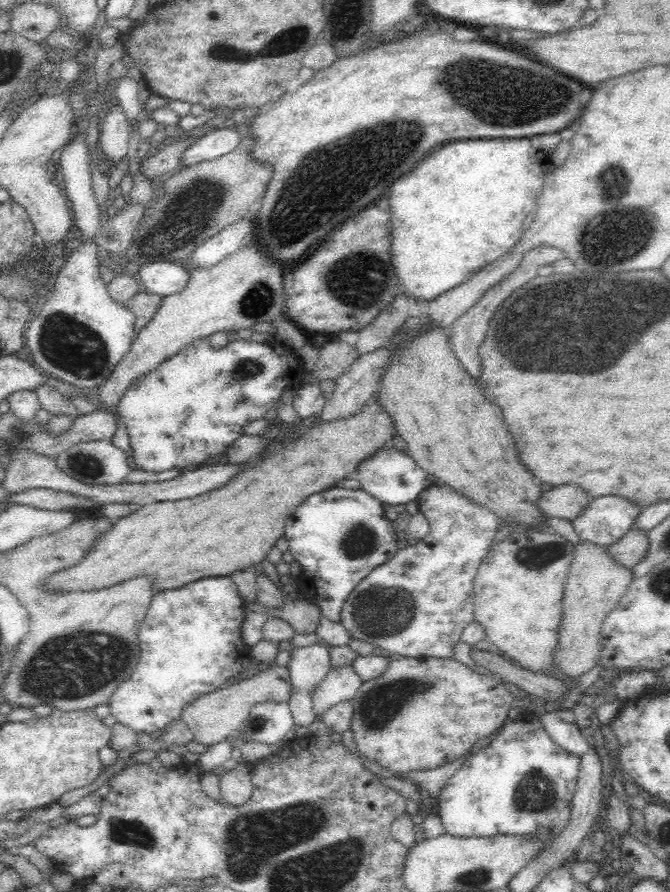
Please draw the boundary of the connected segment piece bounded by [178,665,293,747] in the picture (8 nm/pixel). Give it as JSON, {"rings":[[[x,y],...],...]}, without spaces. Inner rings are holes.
{"rings":[[[271,665],[250,678],[238,679],[230,686],[220,687],[200,696],[200,698],[188,703],[178,718],[192,731],[195,742],[209,747],[222,742],[229,735],[236,734],[255,704],[268,701],[287,702],[292,691],[288,667]]]}

